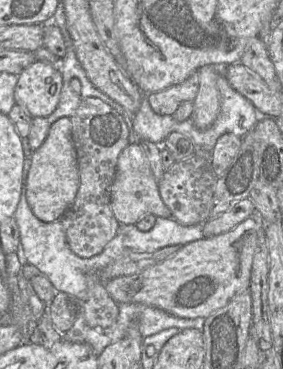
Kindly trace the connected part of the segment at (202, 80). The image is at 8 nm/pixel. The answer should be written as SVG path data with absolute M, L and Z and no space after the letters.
M204 66L197 73L199 90L193 102L194 110L191 119L198 129L209 128L217 119L220 112L220 94L217 79L222 75L226 66Z

